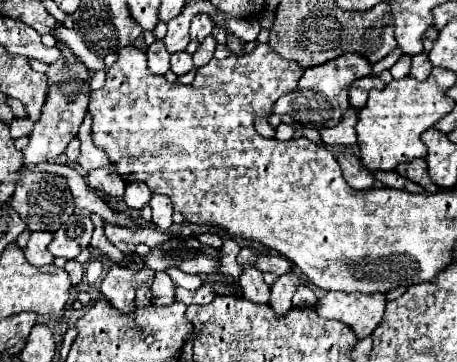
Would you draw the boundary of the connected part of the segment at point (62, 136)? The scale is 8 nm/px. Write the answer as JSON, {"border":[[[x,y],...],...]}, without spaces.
{"border":[[[58,46],[62,52],[64,62],[52,62],[46,70],[48,78],[48,100],[44,102],[44,110],[40,114],[40,120],[34,124],[34,130],[30,134],[30,142],[24,148],[24,162],[44,162],[58,158],[72,138],[76,138],[78,128],[88,112],[88,98],[90,98],[90,70],[86,64],[68,48]]]}

